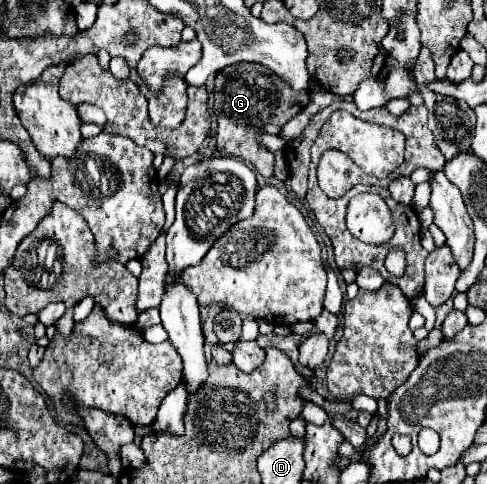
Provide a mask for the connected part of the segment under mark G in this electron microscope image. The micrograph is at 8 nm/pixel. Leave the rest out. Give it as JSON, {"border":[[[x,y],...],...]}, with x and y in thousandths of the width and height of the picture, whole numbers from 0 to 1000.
{"border":[[[491,130],[458,138],[441,159],[441,238],[446,238],[446,308],[487,320],[540,366],[561,362],[561,316],[532,304],[524,283],[536,275],[573,279],[577,262],[634,213],[634,192],[606,192],[581,163],[532,138],[532,130]]]}

